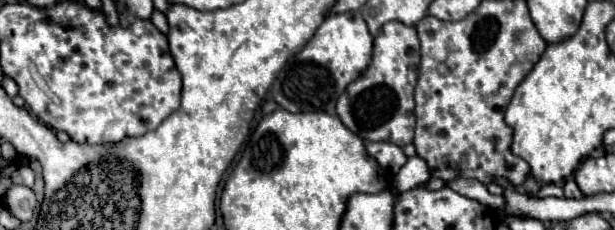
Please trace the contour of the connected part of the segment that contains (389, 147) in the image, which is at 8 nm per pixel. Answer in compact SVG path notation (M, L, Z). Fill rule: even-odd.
M369 141L367 143L367 153L371 157L377 159L377 163L385 169L389 169L391 173L397 173L403 163L407 161L403 149L391 141Z

